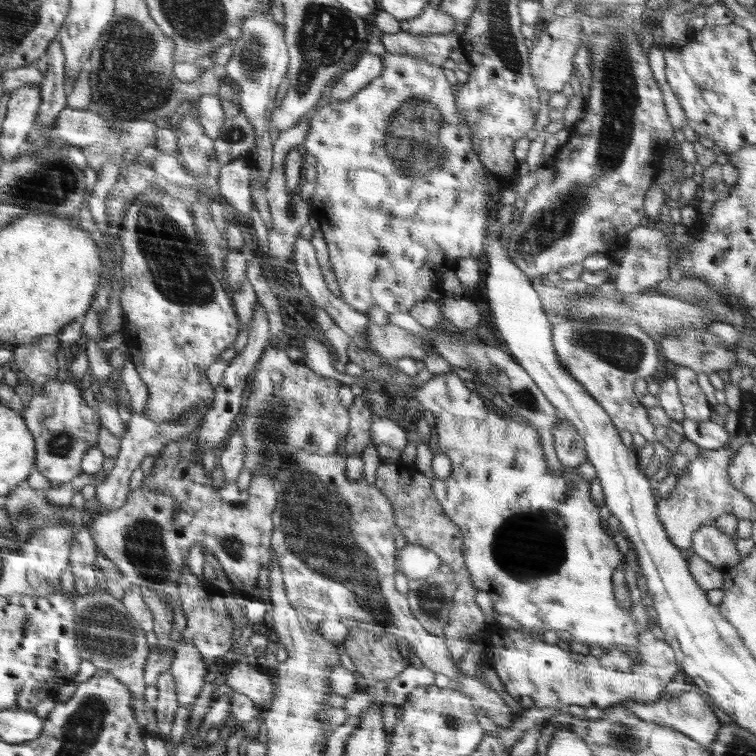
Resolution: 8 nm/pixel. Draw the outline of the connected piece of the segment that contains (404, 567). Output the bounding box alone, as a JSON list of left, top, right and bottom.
[395,544,441,580]

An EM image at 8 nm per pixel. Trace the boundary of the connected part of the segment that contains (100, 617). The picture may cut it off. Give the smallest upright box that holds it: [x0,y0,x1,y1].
[74,588,151,699]

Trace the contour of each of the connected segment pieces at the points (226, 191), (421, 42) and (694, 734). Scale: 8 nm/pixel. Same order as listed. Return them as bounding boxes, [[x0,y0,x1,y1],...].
[[218,157,254,217],[381,31,461,67],[620,690,722,748]]

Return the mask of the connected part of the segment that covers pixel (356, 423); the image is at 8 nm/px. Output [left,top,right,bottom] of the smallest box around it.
[344,395,373,458]

